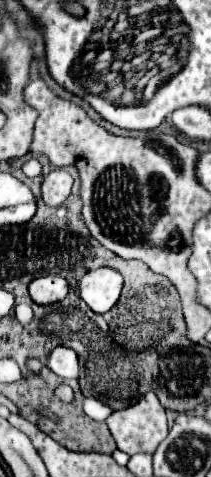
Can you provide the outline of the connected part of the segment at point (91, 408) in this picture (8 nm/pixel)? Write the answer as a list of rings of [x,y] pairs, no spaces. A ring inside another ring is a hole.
[[[86,398],[84,400],[84,412],[92,420],[98,420],[98,422],[104,422],[112,414],[112,410],[106,404],[102,404],[100,400],[96,400],[96,398]]]

